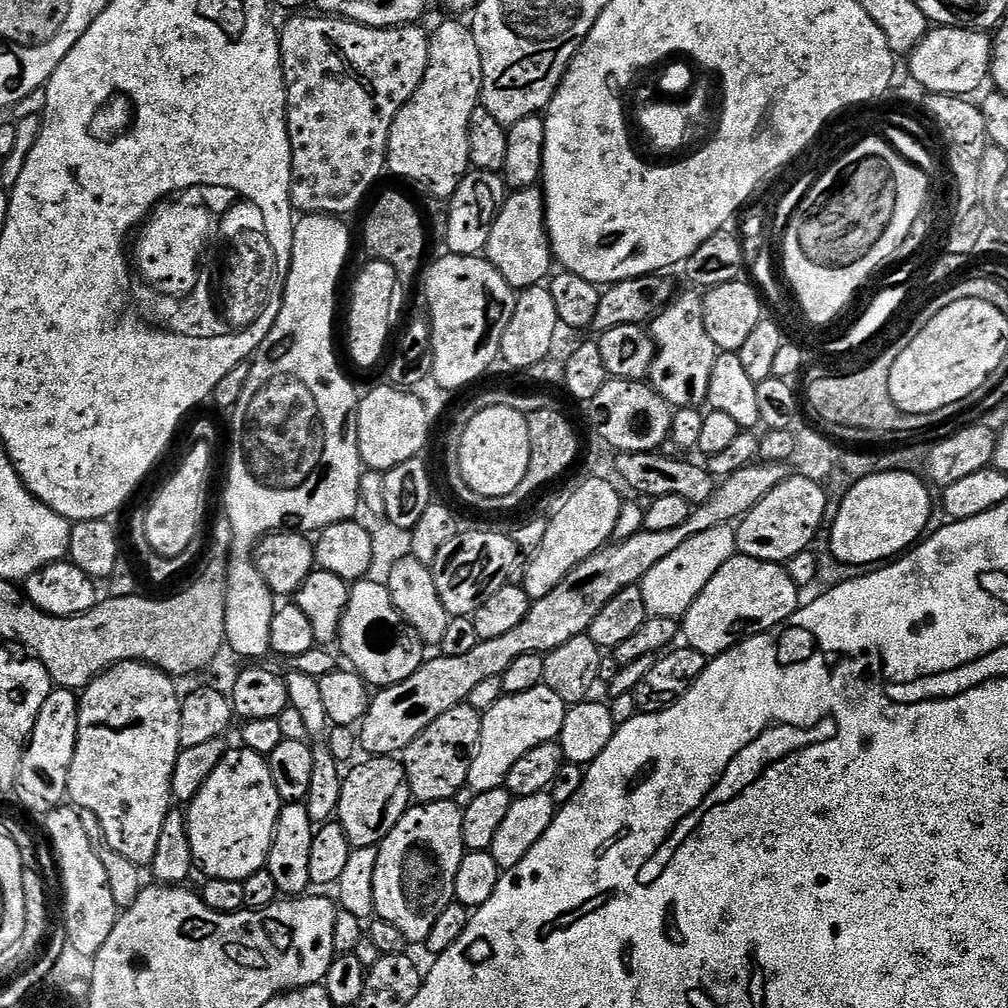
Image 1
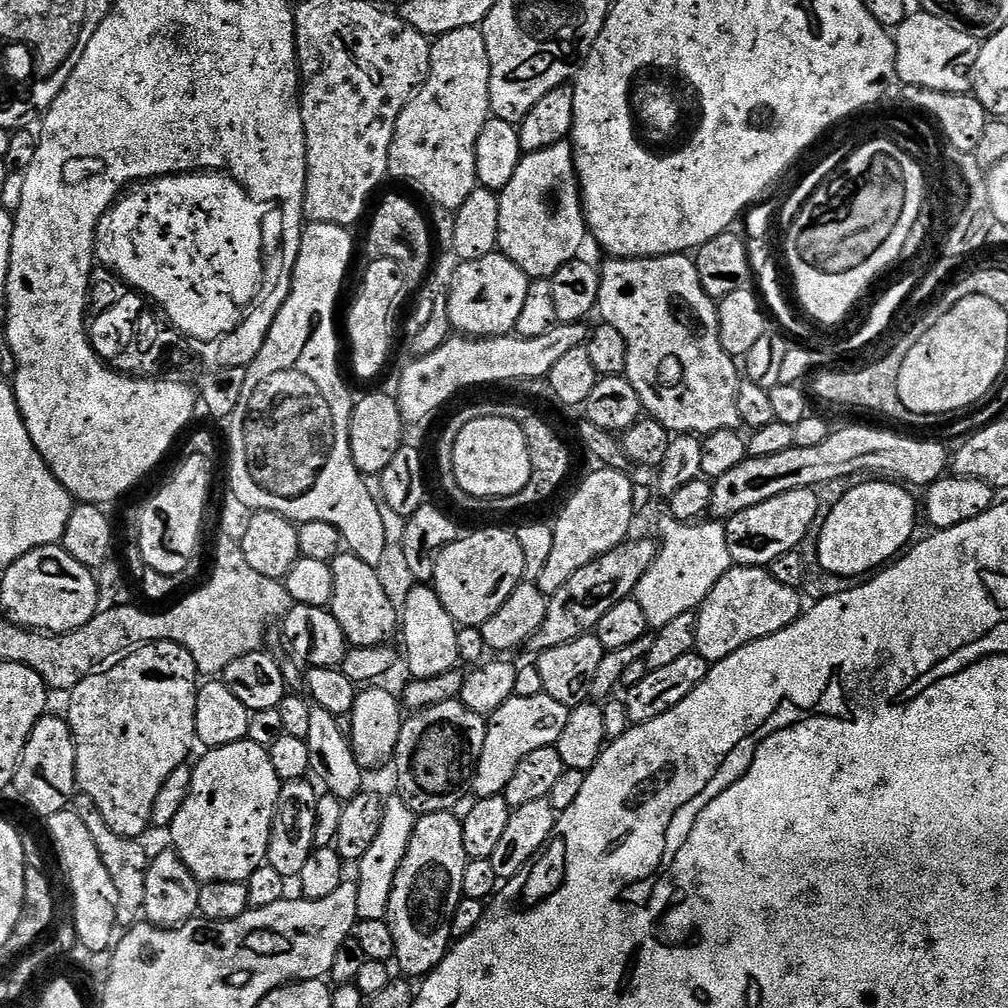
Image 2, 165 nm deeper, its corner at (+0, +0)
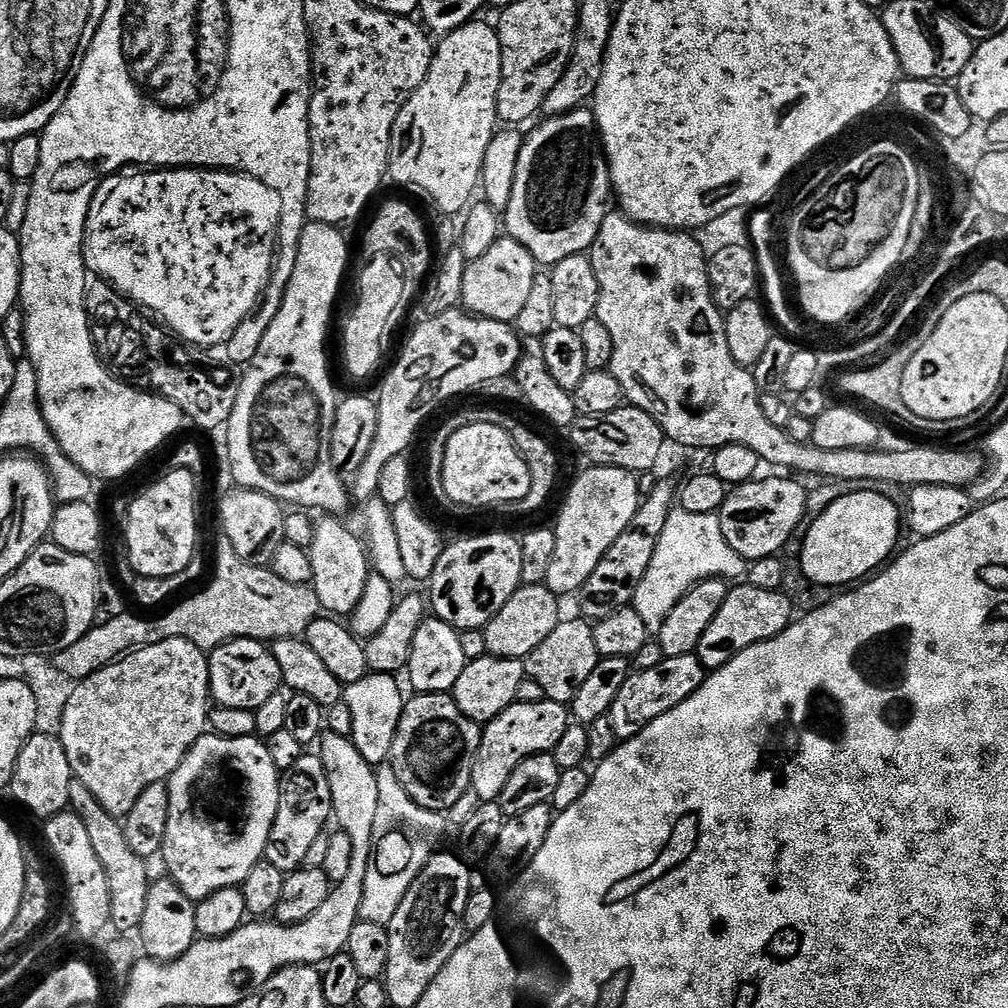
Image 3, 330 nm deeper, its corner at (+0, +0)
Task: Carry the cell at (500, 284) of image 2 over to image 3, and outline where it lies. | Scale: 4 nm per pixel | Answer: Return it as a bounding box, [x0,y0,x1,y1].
[461,238,538,322]

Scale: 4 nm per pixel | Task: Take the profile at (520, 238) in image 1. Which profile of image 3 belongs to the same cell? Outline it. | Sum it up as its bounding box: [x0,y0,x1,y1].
[502,106,614,266]

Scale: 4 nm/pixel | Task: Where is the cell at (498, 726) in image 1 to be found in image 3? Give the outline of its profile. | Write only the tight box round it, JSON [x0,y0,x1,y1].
[471,699,569,802]

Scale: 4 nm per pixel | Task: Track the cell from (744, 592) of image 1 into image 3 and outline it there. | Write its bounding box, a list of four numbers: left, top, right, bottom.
[695,582,794,669]

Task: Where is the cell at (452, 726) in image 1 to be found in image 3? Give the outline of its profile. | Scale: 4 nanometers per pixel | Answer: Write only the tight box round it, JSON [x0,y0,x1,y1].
[390,692,481,814]

